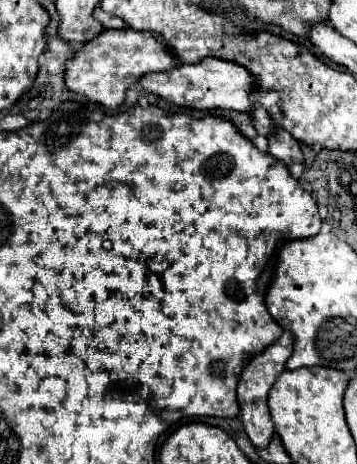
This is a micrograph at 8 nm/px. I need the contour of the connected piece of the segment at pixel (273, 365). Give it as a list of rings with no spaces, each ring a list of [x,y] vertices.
[[[285,330],[279,340],[275,340],[263,354],[255,356],[241,372],[239,386],[237,386],[237,402],[241,408],[243,428],[255,448],[267,448],[271,442],[271,436],[275,432],[271,416],[269,416],[269,408],[267,408],[267,394],[269,394],[275,378],[285,370],[285,362],[291,356],[291,350],[293,350],[293,334]]]

